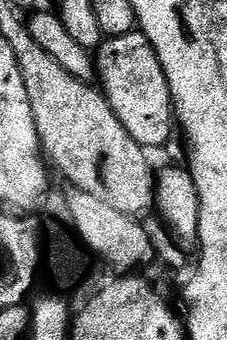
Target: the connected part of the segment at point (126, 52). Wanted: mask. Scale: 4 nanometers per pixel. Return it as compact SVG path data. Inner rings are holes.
M140 29L106 38L96 48L95 62L100 90L111 105L115 117L119 117L123 129L131 133L133 140L143 148L163 146L173 135L175 112L169 97L169 82L163 73L163 65L159 65L159 57L151 41L147 41Z

